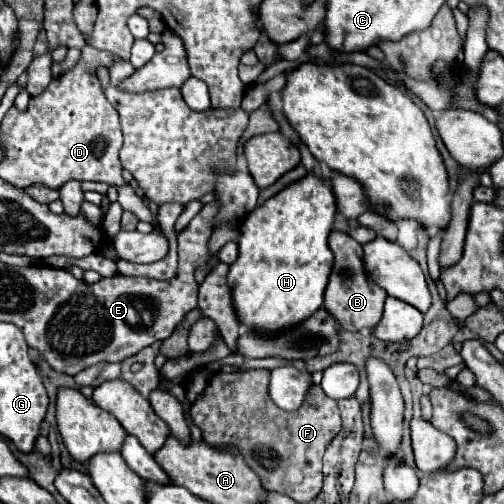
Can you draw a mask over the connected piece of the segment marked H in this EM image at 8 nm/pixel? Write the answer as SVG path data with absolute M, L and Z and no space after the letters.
M306 173L302 179L290 183L280 193L266 199L264 205L256 207L252 215L244 219L238 239L240 255L230 265L228 285L232 287L236 315L248 329L262 329L270 333L280 331L292 327L294 323L300 323L316 309L320 309L320 305L324 303L326 279L334 261L328 247L328 235L332 231L336 211L336 197L330 183L314 173Z

